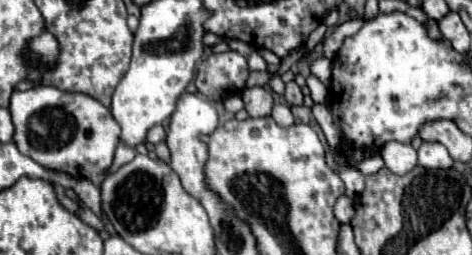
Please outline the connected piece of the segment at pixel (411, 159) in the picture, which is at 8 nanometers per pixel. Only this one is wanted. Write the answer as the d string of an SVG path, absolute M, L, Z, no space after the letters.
M397 141L385 143L385 147L381 149L381 157L385 161L385 167L397 175L405 175L417 165L417 151L411 145Z

